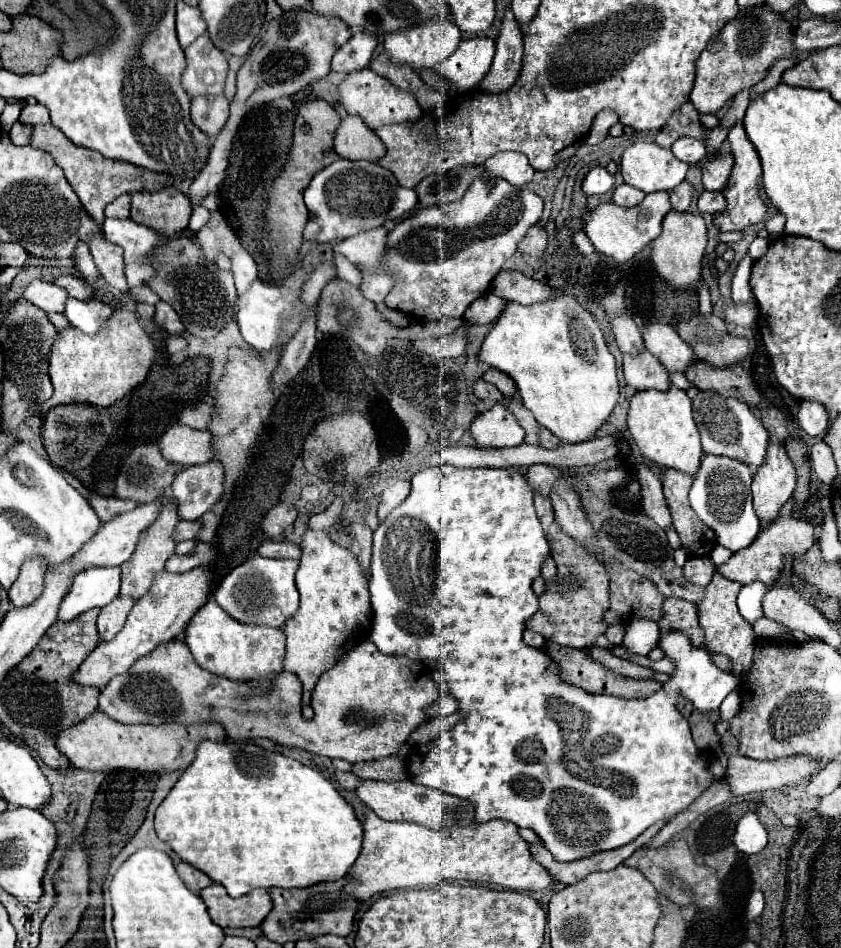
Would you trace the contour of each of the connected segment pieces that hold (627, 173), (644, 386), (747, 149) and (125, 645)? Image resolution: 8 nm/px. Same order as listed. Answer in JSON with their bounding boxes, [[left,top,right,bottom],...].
[[620,142,688,194],[624,352,672,390],[714,122,766,232],[74,566,214,688]]

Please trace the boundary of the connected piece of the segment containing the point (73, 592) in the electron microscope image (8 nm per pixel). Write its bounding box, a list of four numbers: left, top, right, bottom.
[58,566,120,622]

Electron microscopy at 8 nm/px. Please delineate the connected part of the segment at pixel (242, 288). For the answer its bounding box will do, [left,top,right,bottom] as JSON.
[232,250,258,294]

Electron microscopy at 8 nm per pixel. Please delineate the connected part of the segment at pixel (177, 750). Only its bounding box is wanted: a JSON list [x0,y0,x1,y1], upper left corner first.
[56,710,226,774]

